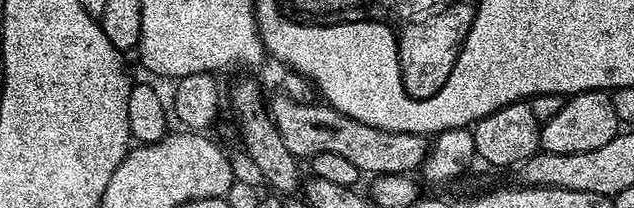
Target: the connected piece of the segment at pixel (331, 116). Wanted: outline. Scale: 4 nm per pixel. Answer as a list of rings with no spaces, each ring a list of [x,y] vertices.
[[[277,95],[270,101],[270,114],[283,143],[299,159],[311,159],[319,153],[342,155],[349,163],[354,163],[362,175],[412,175],[423,170],[424,160],[428,158],[430,141],[423,133],[399,133],[398,131],[382,131],[378,127],[370,127],[366,123],[358,123],[358,119],[350,119],[350,115],[342,115],[342,111],[333,109],[327,103],[303,105],[294,99]]]

